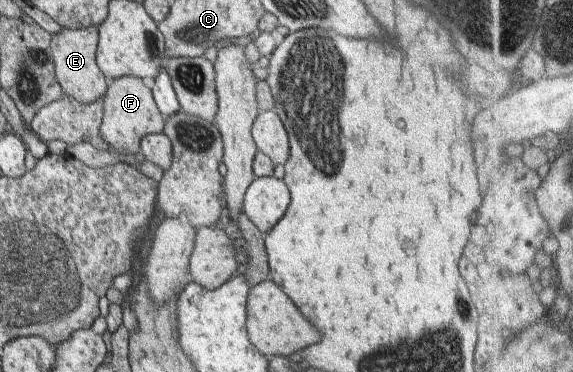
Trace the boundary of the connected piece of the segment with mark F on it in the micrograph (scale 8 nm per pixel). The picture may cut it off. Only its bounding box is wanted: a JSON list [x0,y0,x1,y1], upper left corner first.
[100,76,165,154]

